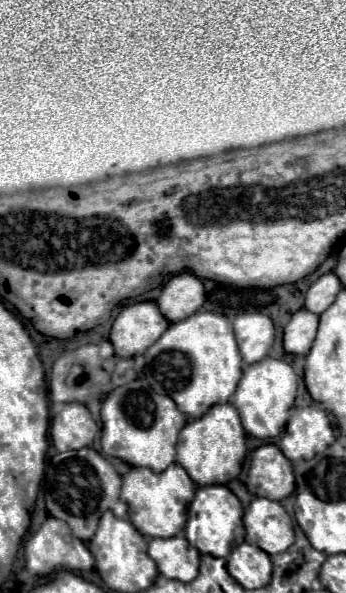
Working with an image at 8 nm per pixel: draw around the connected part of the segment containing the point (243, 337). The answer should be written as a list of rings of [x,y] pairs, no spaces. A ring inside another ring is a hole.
[[[243,312],[235,318],[233,324],[243,360],[247,364],[253,364],[265,358],[275,338],[275,328],[271,318],[261,312]]]

